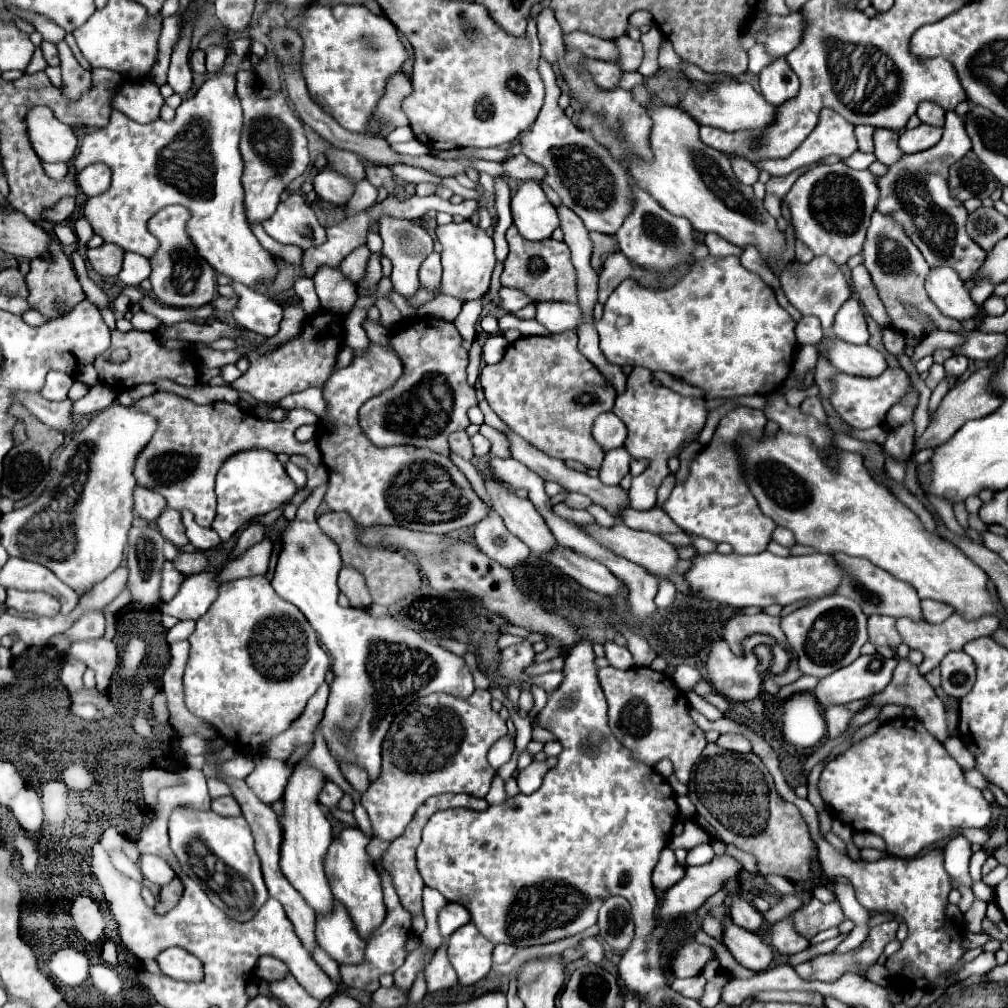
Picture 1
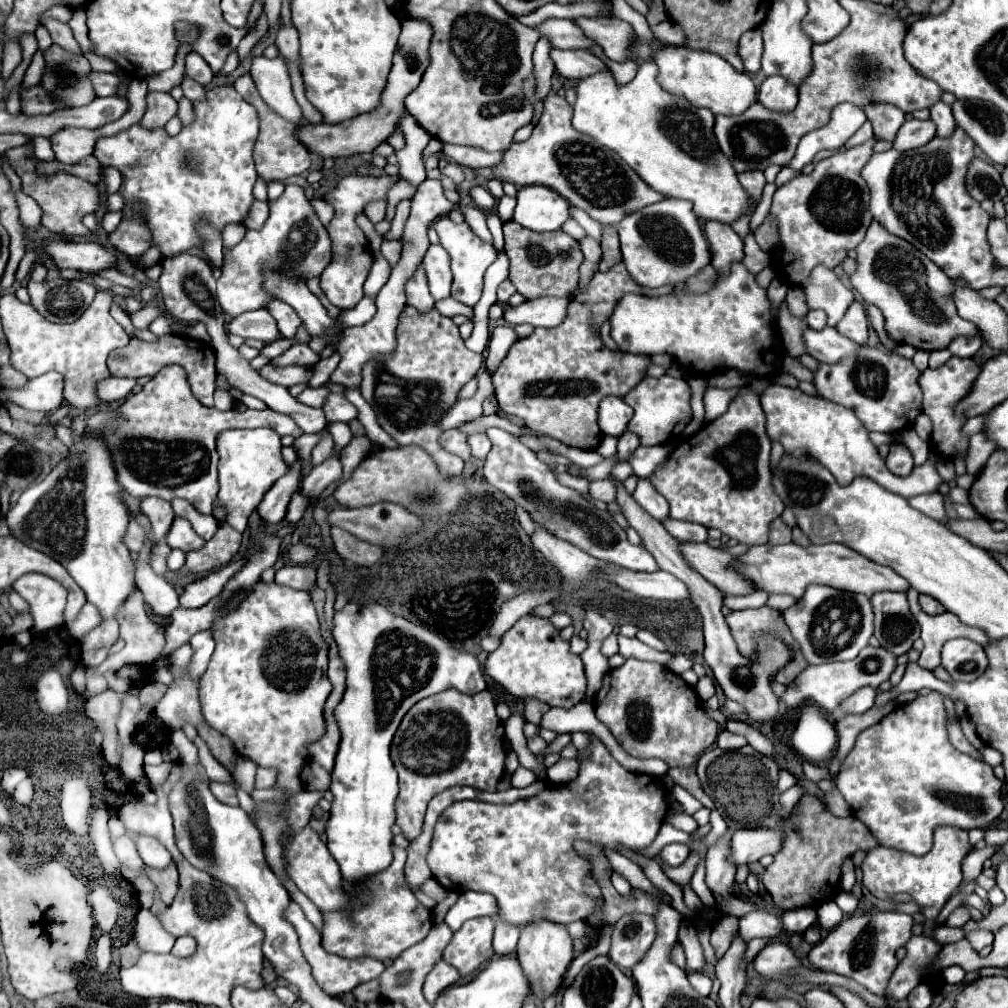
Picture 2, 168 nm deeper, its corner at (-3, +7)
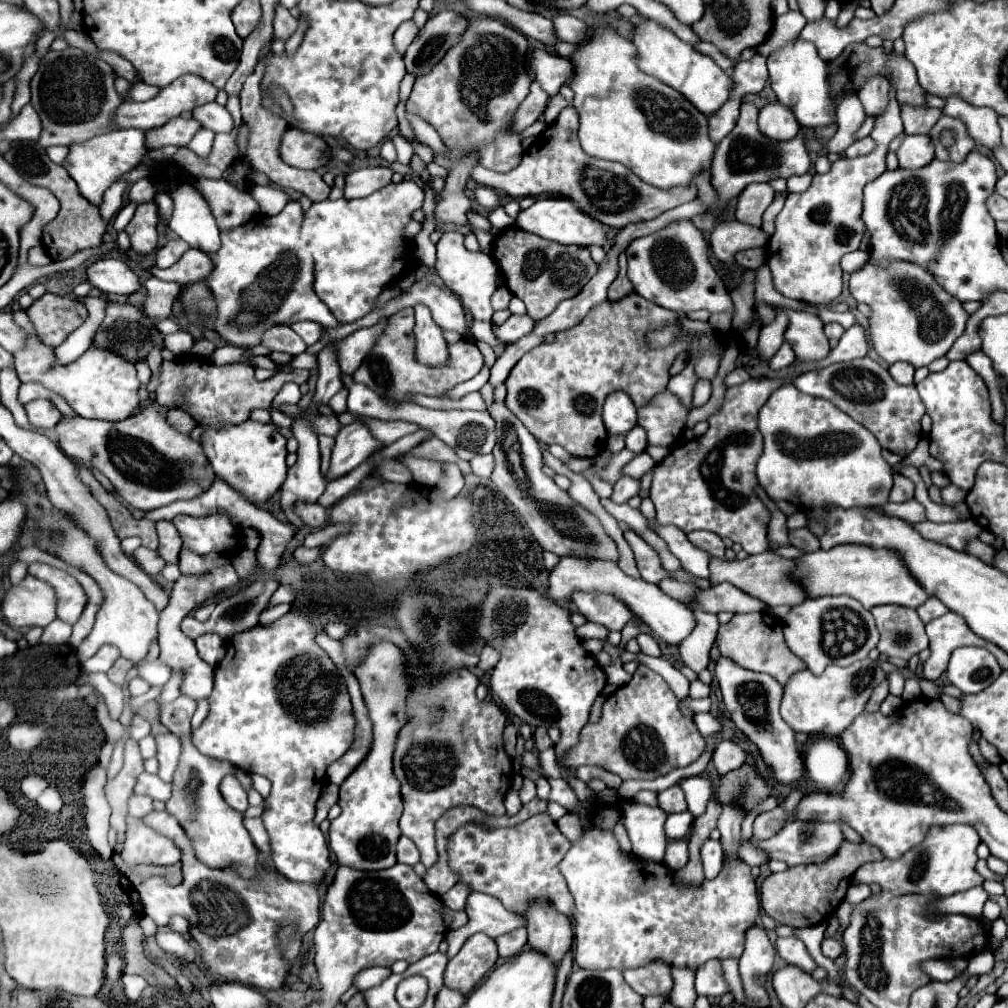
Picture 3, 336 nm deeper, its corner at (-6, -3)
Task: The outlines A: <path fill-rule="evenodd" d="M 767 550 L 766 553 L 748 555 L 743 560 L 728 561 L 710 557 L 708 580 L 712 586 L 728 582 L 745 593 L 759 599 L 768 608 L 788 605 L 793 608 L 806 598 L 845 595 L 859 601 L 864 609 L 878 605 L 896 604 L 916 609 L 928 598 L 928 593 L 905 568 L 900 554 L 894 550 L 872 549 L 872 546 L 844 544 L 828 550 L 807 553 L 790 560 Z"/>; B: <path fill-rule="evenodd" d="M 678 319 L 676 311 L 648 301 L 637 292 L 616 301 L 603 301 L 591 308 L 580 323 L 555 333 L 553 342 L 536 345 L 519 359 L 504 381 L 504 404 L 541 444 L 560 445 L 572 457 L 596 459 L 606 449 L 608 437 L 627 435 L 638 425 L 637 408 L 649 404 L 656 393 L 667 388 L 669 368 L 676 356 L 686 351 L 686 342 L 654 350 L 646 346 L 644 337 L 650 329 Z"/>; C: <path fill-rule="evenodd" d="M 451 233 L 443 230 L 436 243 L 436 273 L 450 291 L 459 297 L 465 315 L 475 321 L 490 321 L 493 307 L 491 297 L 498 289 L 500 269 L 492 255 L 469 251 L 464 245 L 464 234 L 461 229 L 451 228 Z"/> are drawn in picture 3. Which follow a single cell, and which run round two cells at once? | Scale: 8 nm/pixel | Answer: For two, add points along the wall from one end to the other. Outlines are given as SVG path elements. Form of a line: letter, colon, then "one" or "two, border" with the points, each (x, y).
A: two, border (794, 560), (787, 575), (800, 586), (806, 597)
B: two, border (636, 408), (622, 390), (612, 392), (601, 407), (602, 422), (608, 436)
C: one

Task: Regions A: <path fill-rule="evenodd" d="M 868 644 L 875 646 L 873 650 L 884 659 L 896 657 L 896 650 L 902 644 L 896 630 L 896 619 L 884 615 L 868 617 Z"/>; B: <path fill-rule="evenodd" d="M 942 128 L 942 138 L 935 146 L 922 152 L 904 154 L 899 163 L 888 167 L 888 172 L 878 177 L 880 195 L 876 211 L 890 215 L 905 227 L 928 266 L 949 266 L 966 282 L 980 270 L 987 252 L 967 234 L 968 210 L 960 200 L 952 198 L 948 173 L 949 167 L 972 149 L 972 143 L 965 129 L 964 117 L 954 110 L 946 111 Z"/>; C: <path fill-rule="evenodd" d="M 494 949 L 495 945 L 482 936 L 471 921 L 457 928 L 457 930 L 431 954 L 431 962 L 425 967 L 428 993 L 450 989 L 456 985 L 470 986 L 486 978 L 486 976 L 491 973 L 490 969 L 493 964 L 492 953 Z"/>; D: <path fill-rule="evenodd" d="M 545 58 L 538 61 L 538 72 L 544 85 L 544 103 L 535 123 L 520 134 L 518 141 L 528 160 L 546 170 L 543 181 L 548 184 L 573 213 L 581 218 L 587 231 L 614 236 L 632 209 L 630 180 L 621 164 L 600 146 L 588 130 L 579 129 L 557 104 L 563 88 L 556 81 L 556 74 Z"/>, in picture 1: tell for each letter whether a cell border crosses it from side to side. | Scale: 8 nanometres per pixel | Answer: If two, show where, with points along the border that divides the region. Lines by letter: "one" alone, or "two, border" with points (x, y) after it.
A: one
B: one
C: two, border (445, 940), (448, 960), (456, 974), (458, 984)
D: one

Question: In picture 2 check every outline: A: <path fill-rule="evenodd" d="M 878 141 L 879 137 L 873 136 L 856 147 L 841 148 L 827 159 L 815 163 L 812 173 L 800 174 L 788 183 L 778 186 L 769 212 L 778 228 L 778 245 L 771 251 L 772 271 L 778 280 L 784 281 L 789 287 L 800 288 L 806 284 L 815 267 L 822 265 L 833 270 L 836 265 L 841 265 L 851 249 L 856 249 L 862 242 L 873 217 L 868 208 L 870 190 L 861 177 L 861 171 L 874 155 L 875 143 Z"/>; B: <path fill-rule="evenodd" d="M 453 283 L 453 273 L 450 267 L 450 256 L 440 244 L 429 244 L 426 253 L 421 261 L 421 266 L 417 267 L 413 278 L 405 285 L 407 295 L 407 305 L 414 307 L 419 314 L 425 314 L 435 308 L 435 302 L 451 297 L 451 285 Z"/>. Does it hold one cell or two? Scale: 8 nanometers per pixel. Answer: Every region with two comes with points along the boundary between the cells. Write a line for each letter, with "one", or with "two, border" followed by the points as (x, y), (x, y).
A: one
B: two, border (421, 266), (429, 294), (435, 301)

